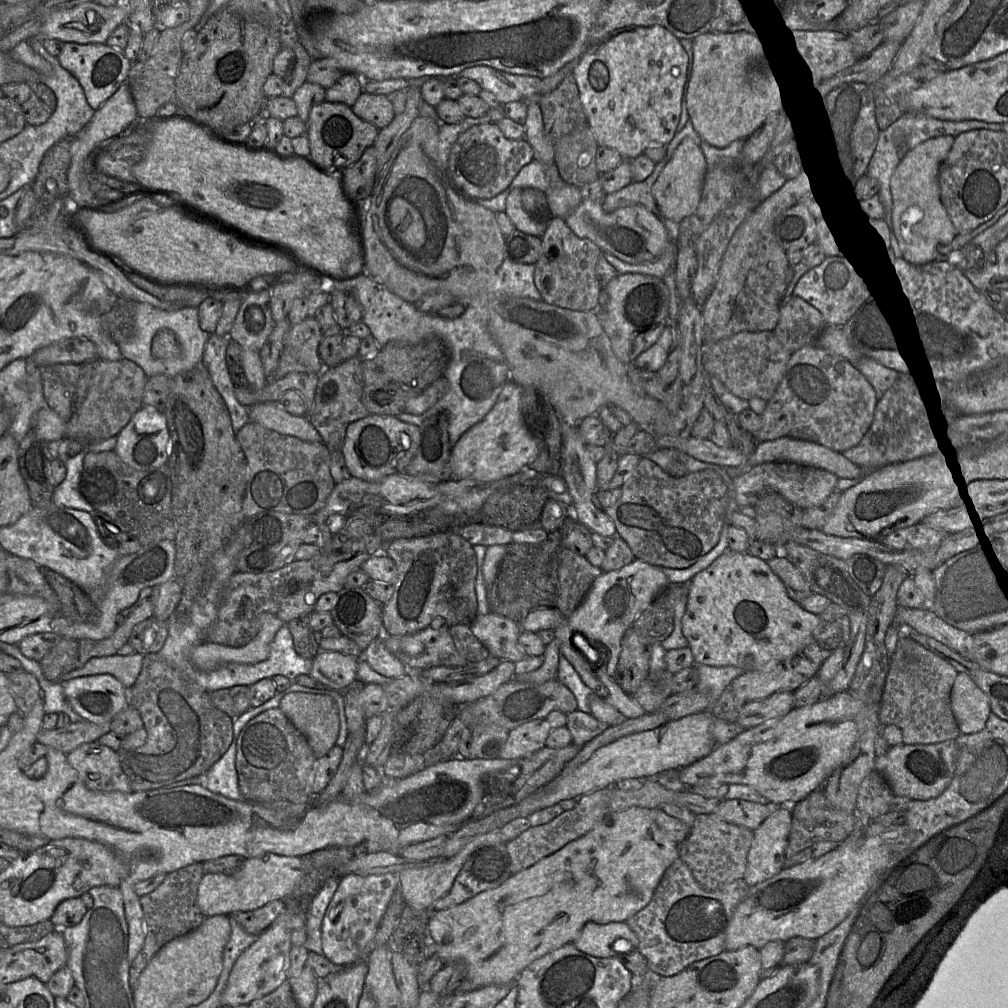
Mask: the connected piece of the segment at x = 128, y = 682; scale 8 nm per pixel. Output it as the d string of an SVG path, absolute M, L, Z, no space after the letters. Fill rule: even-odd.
M134 652L130 655L112 655L91 658L83 667L63 675L57 682L66 682L82 676L110 674L116 677L125 688L132 688L141 672L144 655Z

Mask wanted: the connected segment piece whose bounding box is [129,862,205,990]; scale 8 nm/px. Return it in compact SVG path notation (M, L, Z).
M203 863L190 864L167 874L154 891L140 897L146 937L143 948L130 963L129 983L133 990L142 971L166 943L193 931L205 919L197 903L198 886L204 875Z

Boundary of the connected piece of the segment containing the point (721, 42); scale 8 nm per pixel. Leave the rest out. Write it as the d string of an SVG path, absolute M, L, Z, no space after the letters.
M754 33L701 34L692 40L692 53L689 77L687 68L689 117L701 139L717 148L750 136L766 119L777 115L795 94L793 83L767 61L775 52Z

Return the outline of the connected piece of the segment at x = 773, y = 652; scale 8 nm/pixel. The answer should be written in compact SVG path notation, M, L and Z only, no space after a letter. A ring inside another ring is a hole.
M728 549L691 579L682 633L689 642L695 664L771 670L779 662L802 654L804 648L813 642L813 633L822 622L818 615L807 612L788 596L783 582L767 562L747 552Z

